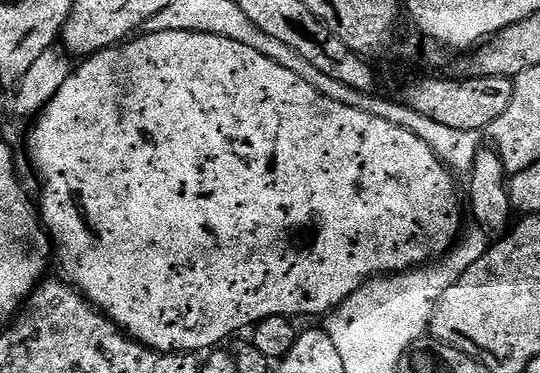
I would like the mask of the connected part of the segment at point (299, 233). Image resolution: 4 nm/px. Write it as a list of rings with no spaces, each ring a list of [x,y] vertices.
[[[143,33],[122,45],[106,47],[98,54],[84,58],[83,63],[74,68],[70,77],[61,85],[61,89],[48,101],[44,110],[40,111],[34,120],[35,128],[31,131],[31,140],[27,147],[31,150],[31,163],[39,170],[39,195],[37,194],[37,206],[41,212],[44,227],[47,228],[54,246],[57,248],[57,255],[63,258],[63,271],[66,282],[78,289],[96,309],[103,312],[108,319],[111,319],[123,330],[136,339],[138,343],[143,343],[147,347],[152,347],[155,351],[178,351],[180,353],[207,353],[218,348],[222,339],[230,337],[234,331],[239,331],[242,327],[250,328],[252,325],[261,322],[270,315],[320,315],[326,316],[328,313],[340,307],[348,297],[350,297],[360,285],[366,283],[372,277],[380,275],[390,275],[400,271],[409,271],[416,267],[422,267],[444,255],[456,246],[460,238],[461,230],[459,226],[463,223],[463,211],[459,208],[459,195],[457,189],[423,189],[423,183],[431,183],[431,154],[433,149],[421,141],[421,137],[416,137],[409,133],[409,129],[400,129],[397,125],[390,124],[389,121],[381,121],[381,117],[373,117],[370,113],[363,113],[361,109],[353,109],[349,105],[343,105],[341,101],[331,101],[313,85],[301,81],[297,73],[292,73],[290,69],[285,69],[285,65],[277,65],[269,57],[257,53],[257,49],[249,49],[249,45],[241,45],[241,41],[229,41],[229,37],[213,37],[205,33]]]

